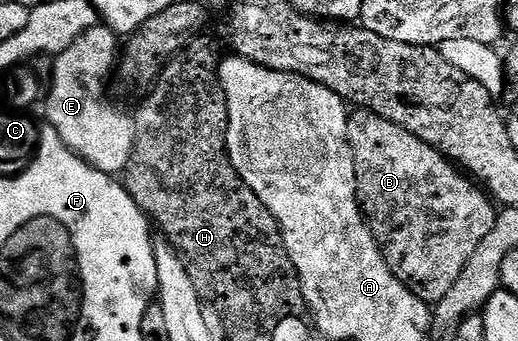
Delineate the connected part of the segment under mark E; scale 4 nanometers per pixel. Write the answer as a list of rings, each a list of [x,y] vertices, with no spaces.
[[[97,24],[85,32],[81,32],[67,48],[54,55],[54,66],[50,81],[55,86],[50,99],[50,124],[57,130],[57,136],[78,158],[84,158],[95,170],[112,176],[122,175],[129,164],[131,149],[135,143],[133,118],[130,113],[118,110],[107,99],[107,77],[116,69],[121,55],[120,35],[114,34],[108,26]]]

